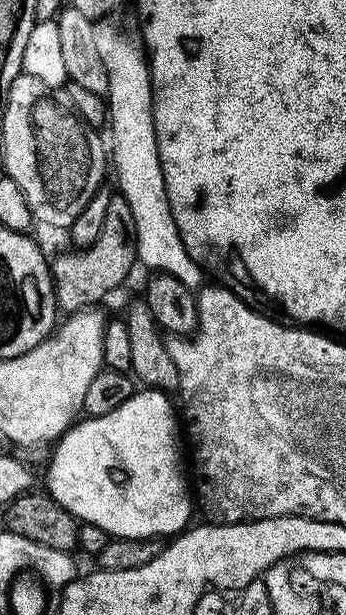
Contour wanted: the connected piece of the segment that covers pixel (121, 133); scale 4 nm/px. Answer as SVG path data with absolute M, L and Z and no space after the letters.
M109 25L100 30L101 50L107 63L107 125L113 128L113 145L111 141L111 161L117 164L117 181L121 184L120 196L127 199L131 207L131 215L135 215L135 231L137 232L137 260L149 271L175 275L184 285L197 287L202 284L203 270L189 257L183 239L175 227L175 219L171 215L171 207L167 199L167 191L163 183L163 171L159 163L159 151L155 139L155 123L153 122L153 82L149 79L149 63L147 50L143 44L142 34L133 25Z

